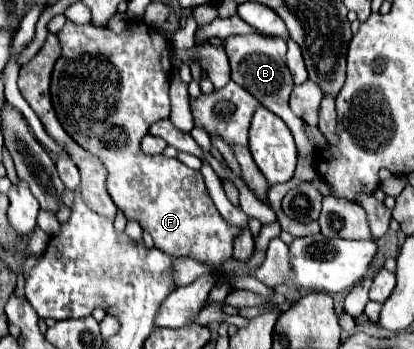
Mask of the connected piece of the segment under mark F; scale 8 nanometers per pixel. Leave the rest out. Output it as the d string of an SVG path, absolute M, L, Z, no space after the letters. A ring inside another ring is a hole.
M66 21L66 25L62 27L62 31L58 33L58 39L60 39L60 45L62 45L62 53L54 65L54 71L52 71L52 83L50 83L50 95L52 95L52 105L54 105L54 111L62 123L62 127L66 129L66 133L70 133L70 137L82 145L86 151L94 153L96 157L102 159L102 163L106 165L108 169L108 189L110 189L110 197L112 201L116 203L118 209L124 211L126 219L136 219L154 239L154 245L166 253L176 253L178 257L194 257L198 261L204 261L204 263L210 263L210 265L216 265L224 259L230 259L232 257L232 241L234 237L240 233L238 227L232 227L228 225L222 215L218 213L218 209L214 207L208 191L206 191L206 185L204 185L204 179L200 175L200 171L194 171L194 169L188 169L184 163L180 163L178 159L166 159L164 155L144 155L140 151L140 141L142 137L148 133L148 127L156 121L162 121L162 119L168 119L170 115L170 97L168 97L168 89L170 89L170 71L172 71L172 43L168 41L166 35L160 35L158 29L146 25L144 21L132 21L132 27L128 25L122 33L114 33L112 29L108 27L94 27L94 25L78 25L74 21Z

